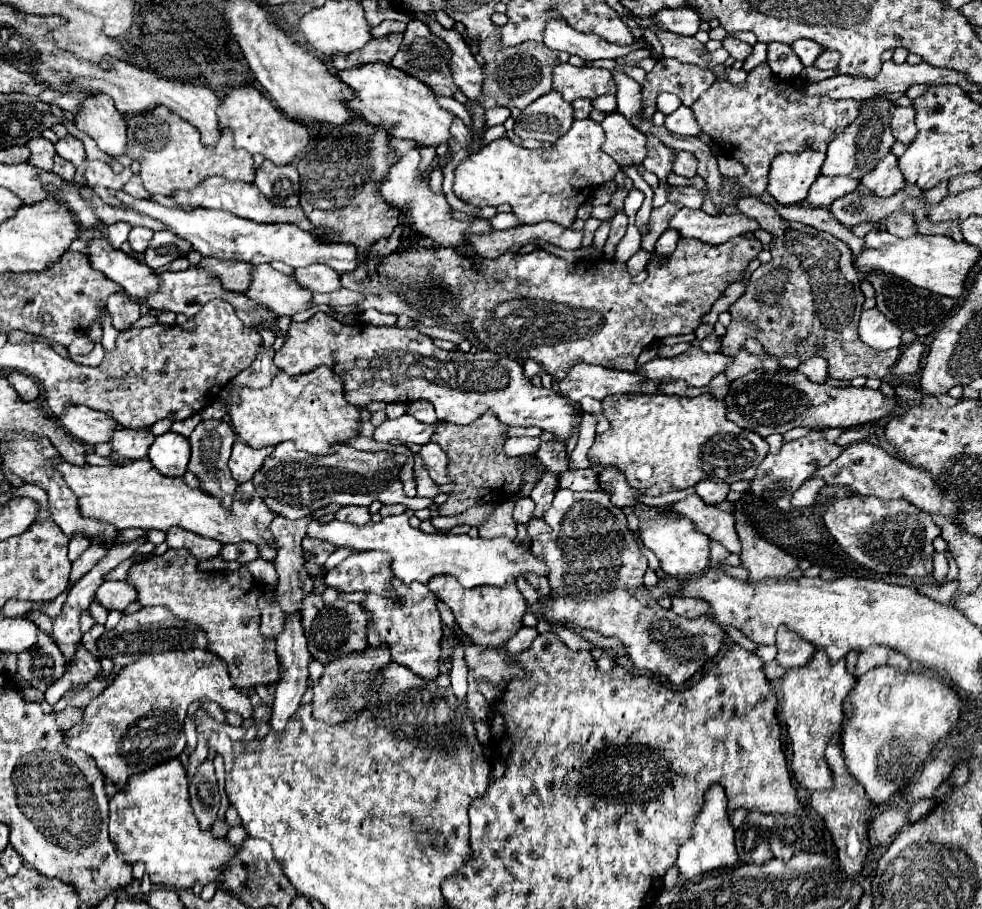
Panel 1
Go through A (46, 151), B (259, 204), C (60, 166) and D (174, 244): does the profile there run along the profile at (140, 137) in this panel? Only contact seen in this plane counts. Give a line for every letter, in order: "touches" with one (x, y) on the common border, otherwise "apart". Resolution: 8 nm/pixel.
A: apart
B: touches (209, 177)
C: apart
D: apart

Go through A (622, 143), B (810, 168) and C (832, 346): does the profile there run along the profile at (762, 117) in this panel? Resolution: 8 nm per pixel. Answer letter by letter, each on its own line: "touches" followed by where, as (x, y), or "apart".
A: apart
B: touches (788, 153)
C: touches (752, 196)

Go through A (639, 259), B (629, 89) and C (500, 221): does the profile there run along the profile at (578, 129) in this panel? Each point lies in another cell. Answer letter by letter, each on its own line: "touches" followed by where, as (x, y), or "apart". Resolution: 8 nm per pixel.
A: apart
B: apart
C: touches (517, 217)

